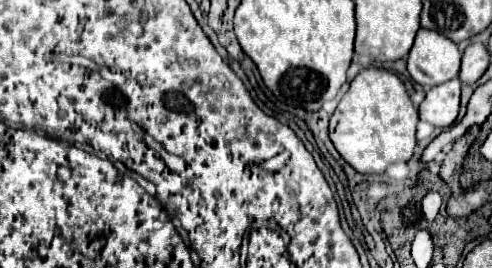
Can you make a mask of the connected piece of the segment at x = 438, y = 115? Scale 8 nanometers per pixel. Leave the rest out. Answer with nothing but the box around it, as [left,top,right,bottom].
[418,79,460,127]

